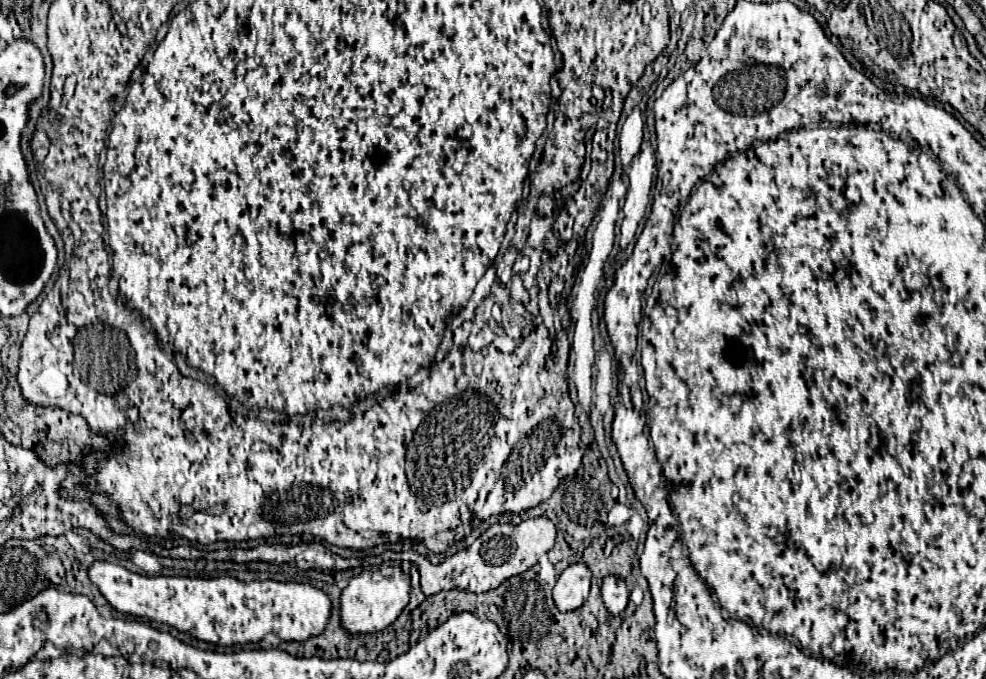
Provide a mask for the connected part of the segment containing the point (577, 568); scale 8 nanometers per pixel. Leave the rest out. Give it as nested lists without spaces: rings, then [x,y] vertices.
[[[571,564],[567,570],[561,572],[553,588],[555,606],[561,612],[581,608],[581,604],[587,600],[589,594],[589,582],[591,582],[589,568],[585,564]]]

